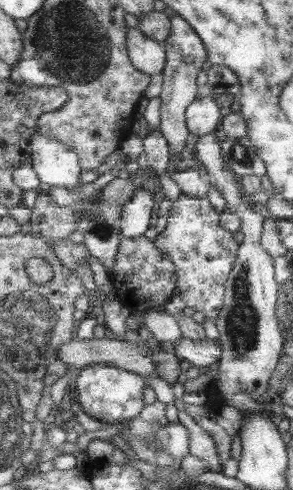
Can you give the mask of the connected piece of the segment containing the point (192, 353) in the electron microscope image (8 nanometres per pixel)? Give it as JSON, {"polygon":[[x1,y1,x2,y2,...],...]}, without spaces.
{"polygon":[[181,336,175,343,176,357,183,365,194,365,201,370,206,370,208,365,219,361,223,355,219,340,199,342,185,336]]}

